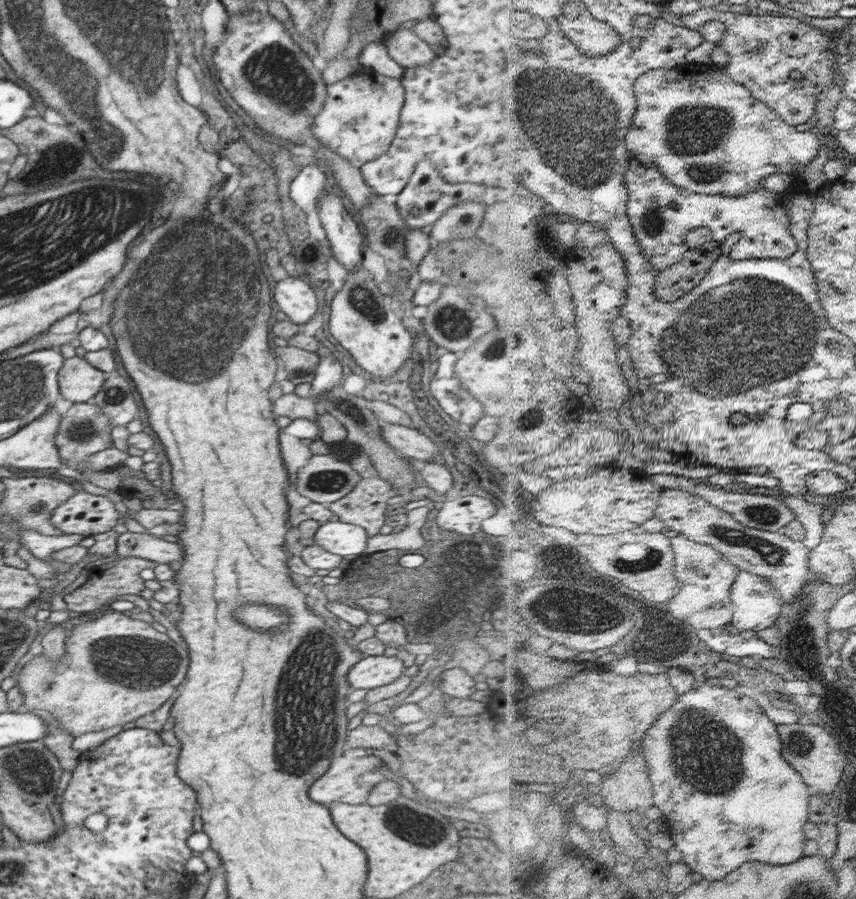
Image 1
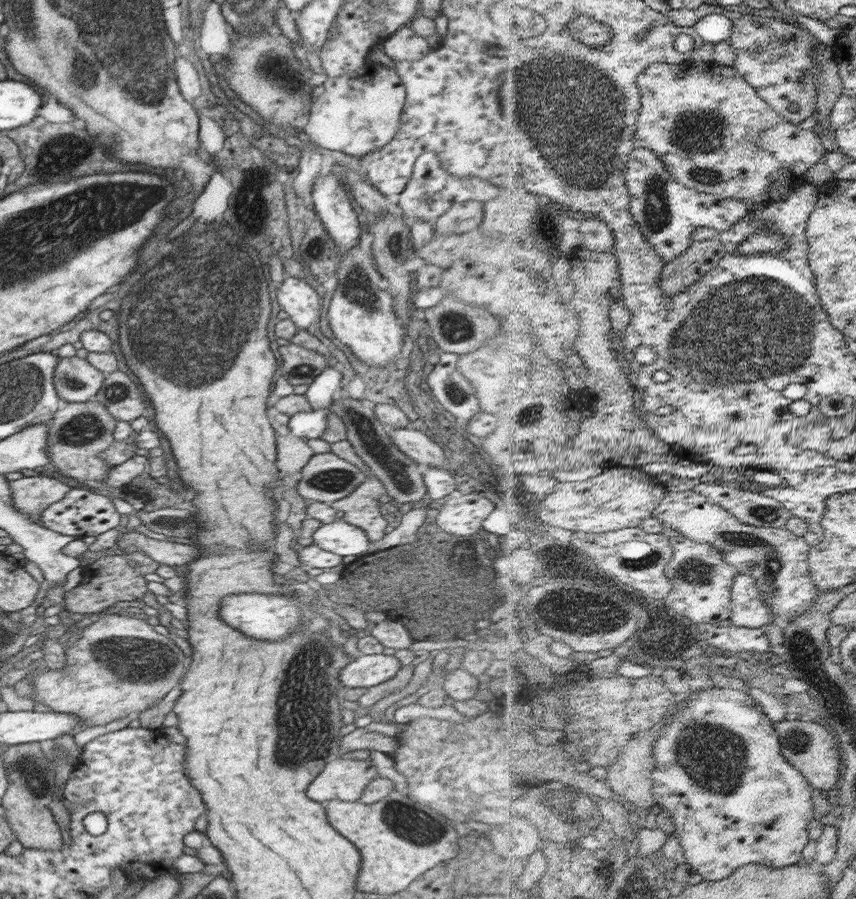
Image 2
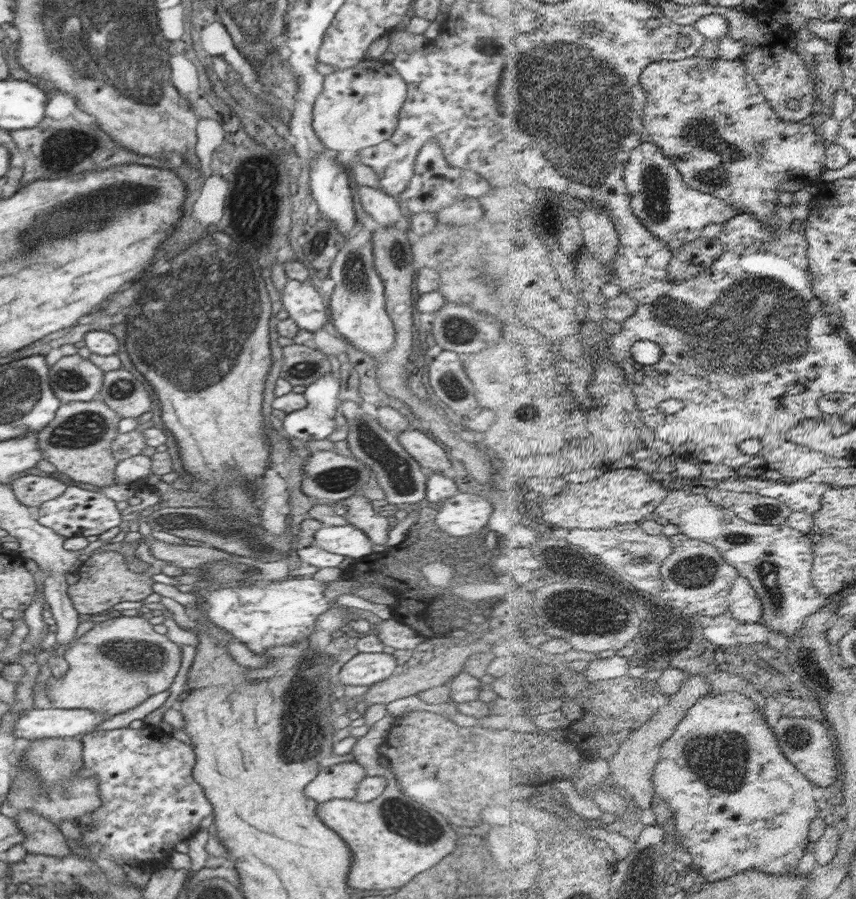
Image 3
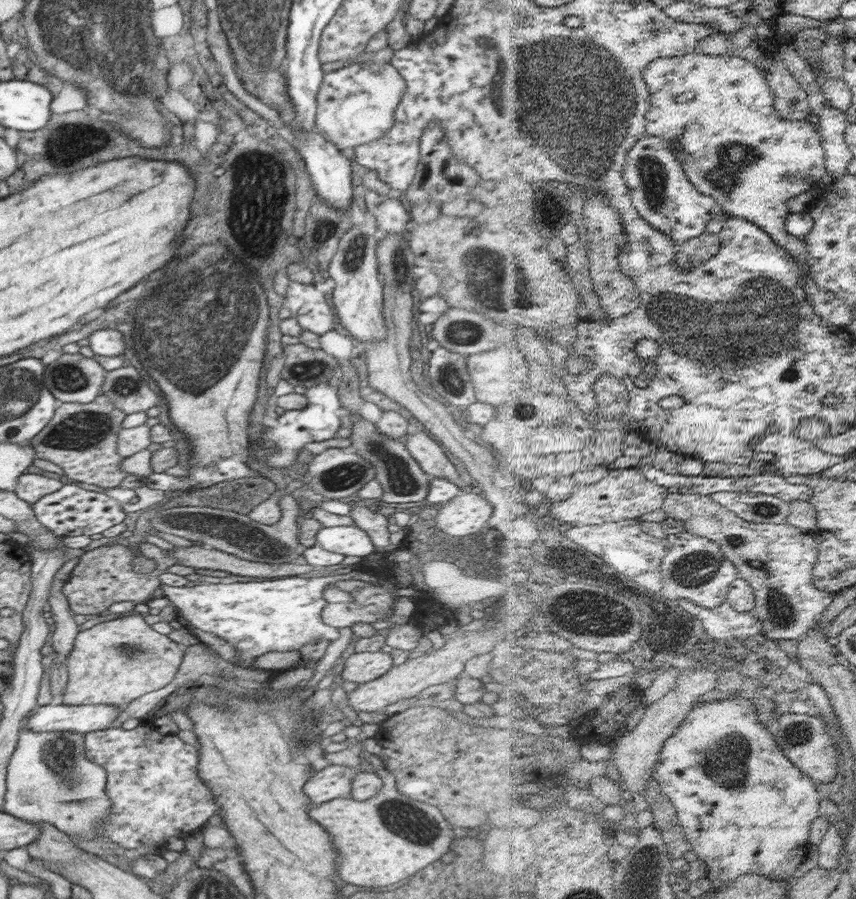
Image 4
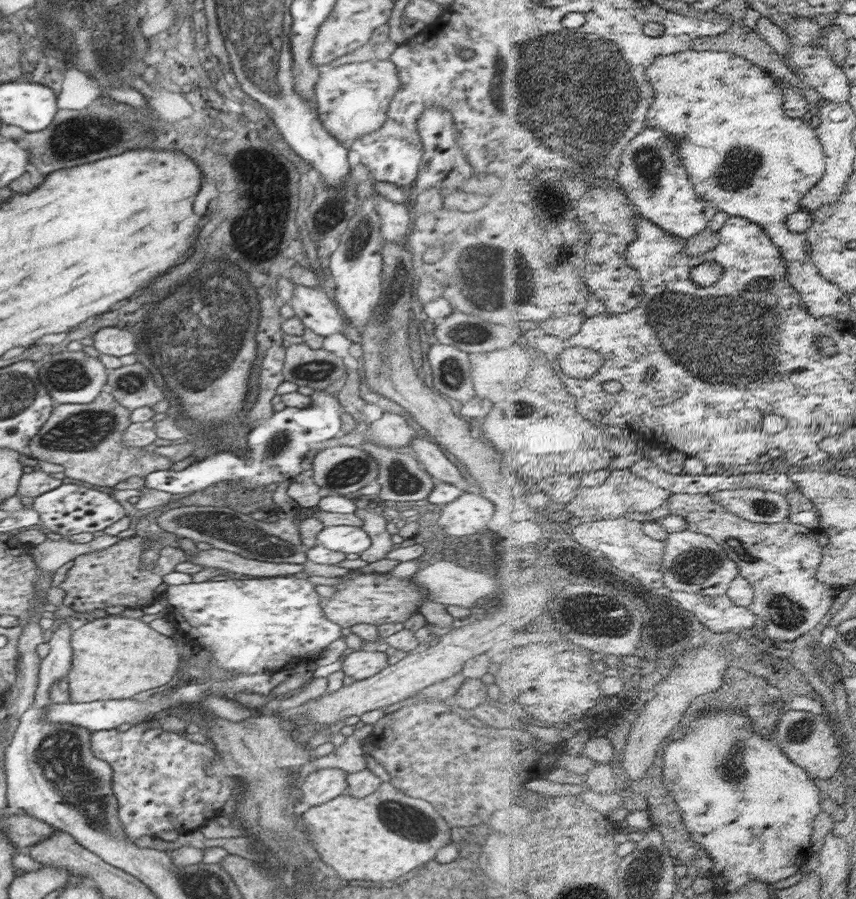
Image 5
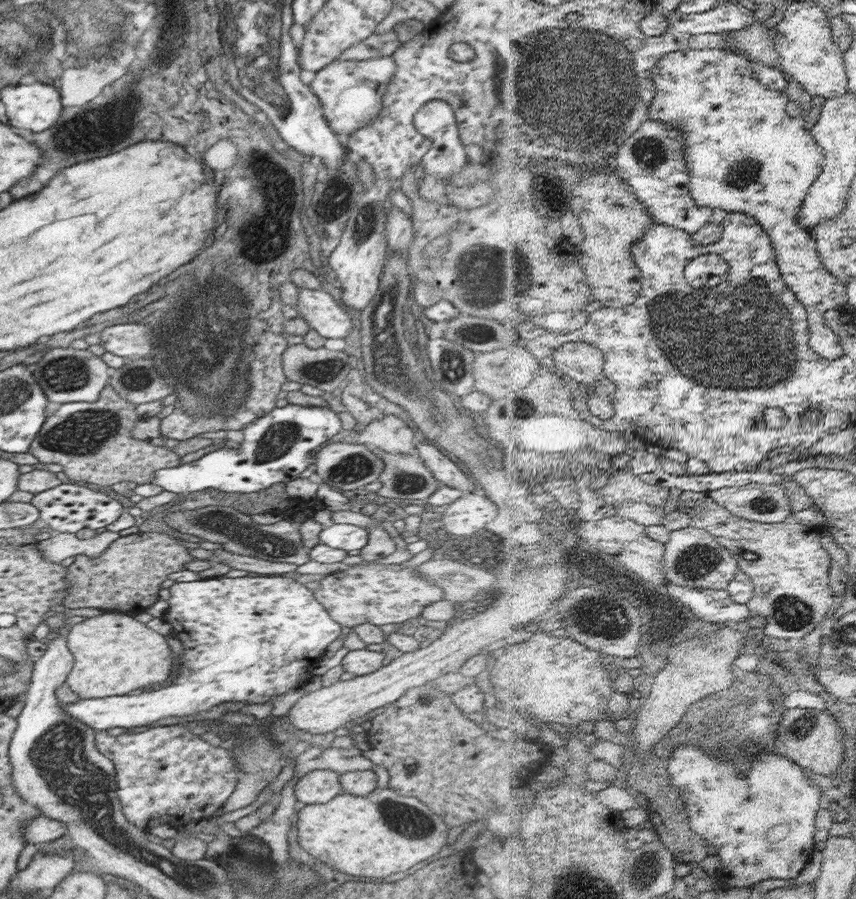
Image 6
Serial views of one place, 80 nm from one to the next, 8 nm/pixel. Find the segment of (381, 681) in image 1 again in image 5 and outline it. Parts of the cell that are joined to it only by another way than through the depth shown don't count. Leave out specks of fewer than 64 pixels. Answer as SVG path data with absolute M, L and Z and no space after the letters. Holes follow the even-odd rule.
M361 649L354 651L343 660L341 670L344 675L354 679L363 680L377 674L388 666L389 653L375 650Z

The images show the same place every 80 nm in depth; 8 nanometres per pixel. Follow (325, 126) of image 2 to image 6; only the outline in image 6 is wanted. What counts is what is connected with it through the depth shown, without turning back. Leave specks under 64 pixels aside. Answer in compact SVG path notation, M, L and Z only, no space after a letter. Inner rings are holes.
M391 56L366 61L337 59L316 71L311 84L312 92L319 98L323 117L332 131L345 140L354 131L373 122L381 111L383 92L387 90L395 72L396 63Z

